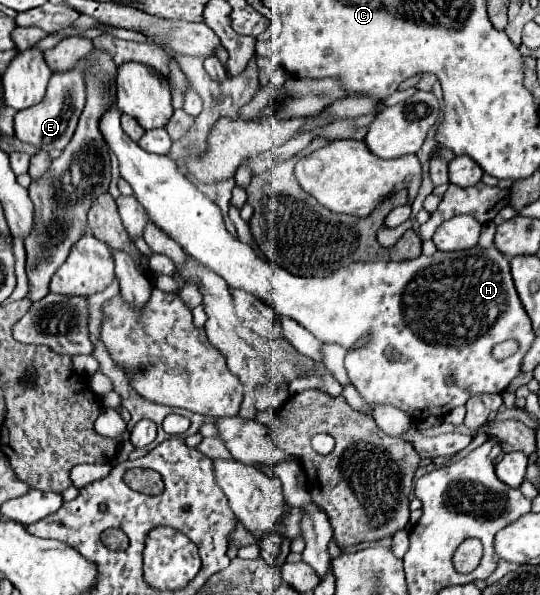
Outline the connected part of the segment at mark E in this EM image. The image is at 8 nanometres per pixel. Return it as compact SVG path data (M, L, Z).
M68 70L68 72L58 72L52 74L50 82L48 82L48 90L46 96L40 104L30 106L22 112L16 114L16 138L28 144L34 144L36 148L48 152L48 150L62 150L78 124L78 118L84 110L84 102L86 102L86 86L84 86L84 78L80 70Z

